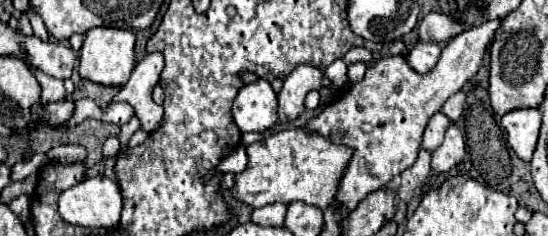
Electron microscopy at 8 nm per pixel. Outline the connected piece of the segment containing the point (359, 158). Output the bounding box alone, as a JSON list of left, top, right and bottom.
[309,19,501,209]

